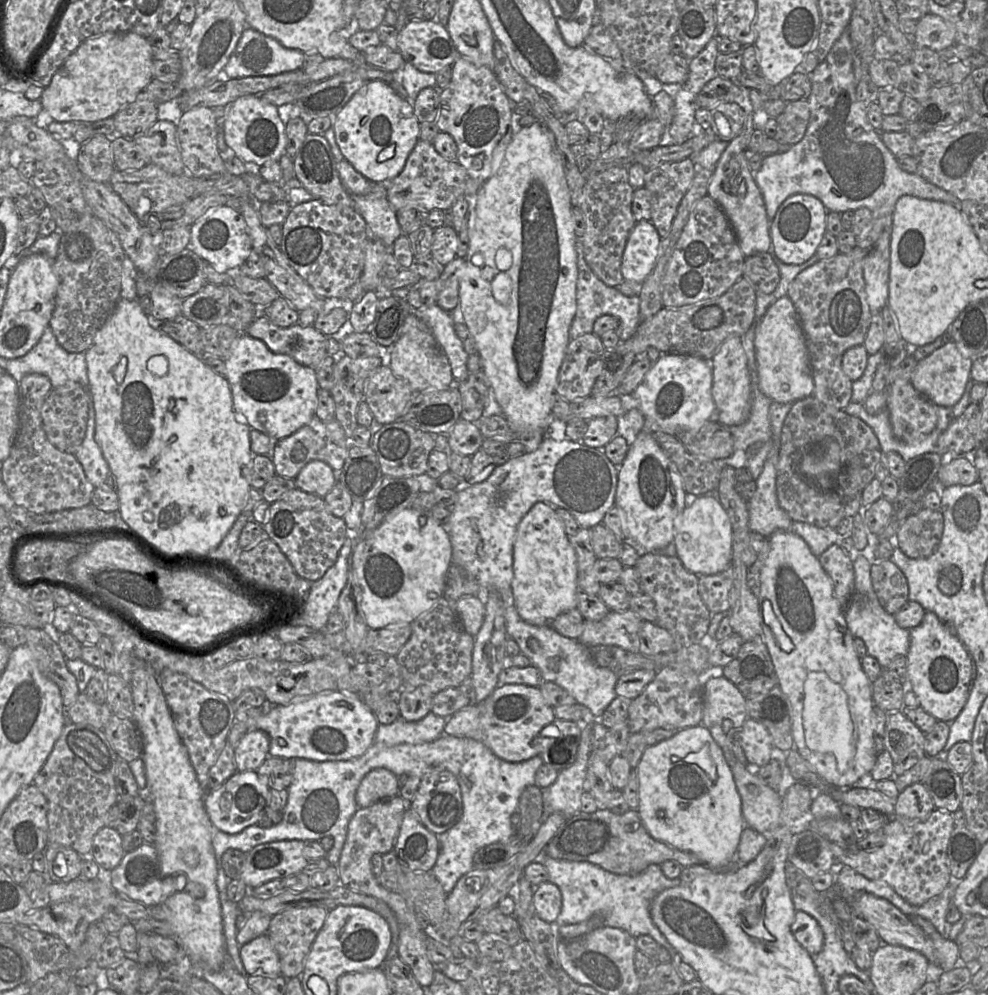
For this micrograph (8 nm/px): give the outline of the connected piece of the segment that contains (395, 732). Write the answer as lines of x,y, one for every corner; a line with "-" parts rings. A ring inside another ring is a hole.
432,713
415,722
399,716
393,723
378,725
375,743
392,747
400,744
424,744
437,740
445,729
445,719

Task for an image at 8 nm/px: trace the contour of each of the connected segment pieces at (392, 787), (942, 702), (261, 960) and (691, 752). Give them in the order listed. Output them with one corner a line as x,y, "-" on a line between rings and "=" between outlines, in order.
385,768
371,770
356,791
356,803
365,808
399,794
401,779
=
926,611
922,622
910,630
907,660
906,686
937,721
951,723
963,710
972,688
972,666
963,644
935,613
=
267,933
241,946
240,954
248,975
281,975
280,959
=
702,724
677,730
676,733
663,741
648,747
637,766
639,780
639,803
638,813
640,819
649,835
658,841
665,842
679,850
690,852
701,859
709,868
728,868
733,867
732,862
738,849
740,835
743,830
743,815
741,809
741,798
737,791
732,771
727,764
720,747
713,740
710,732

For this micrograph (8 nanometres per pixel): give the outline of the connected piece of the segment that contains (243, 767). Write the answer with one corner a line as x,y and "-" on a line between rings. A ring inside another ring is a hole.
260,729
248,731
235,748
236,768
240,772
257,771
269,756
270,738

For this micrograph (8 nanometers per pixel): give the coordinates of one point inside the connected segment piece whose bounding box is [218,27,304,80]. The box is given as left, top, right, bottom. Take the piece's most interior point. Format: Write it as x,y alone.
255,54

